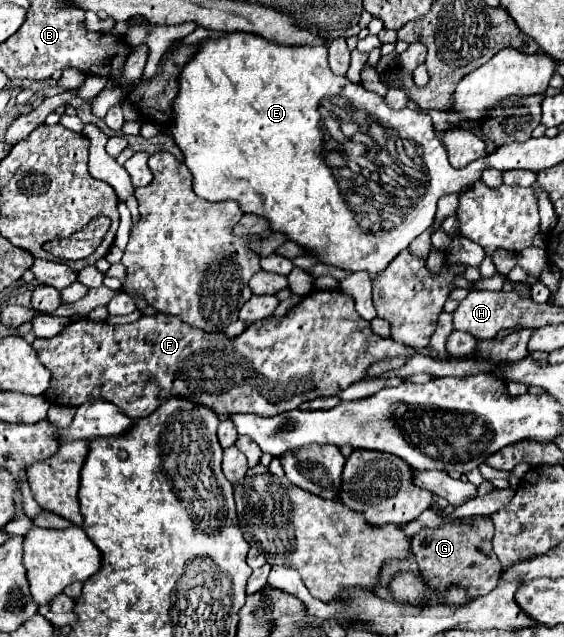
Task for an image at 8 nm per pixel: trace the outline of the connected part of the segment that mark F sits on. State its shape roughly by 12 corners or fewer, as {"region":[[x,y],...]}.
{"region":[[314,290],[236,338],[88,318],[32,348],[46,400],[276,416],[428,354]]}

